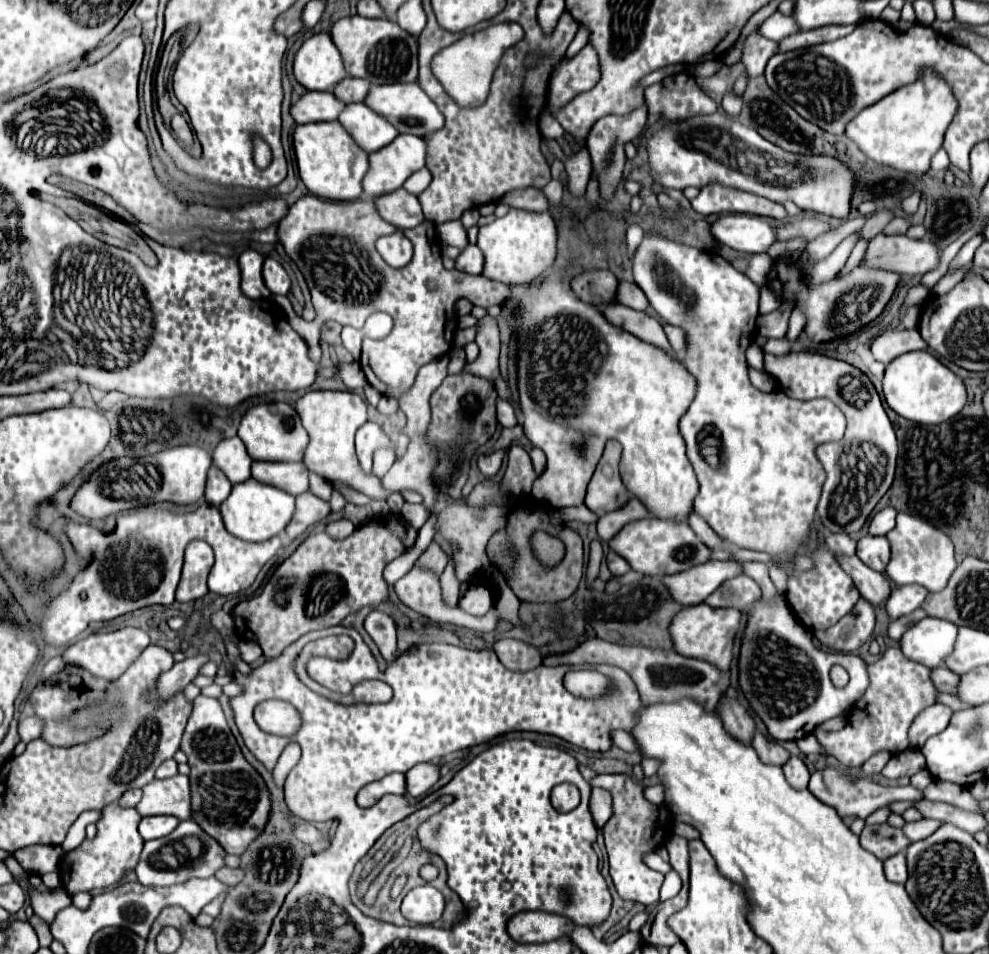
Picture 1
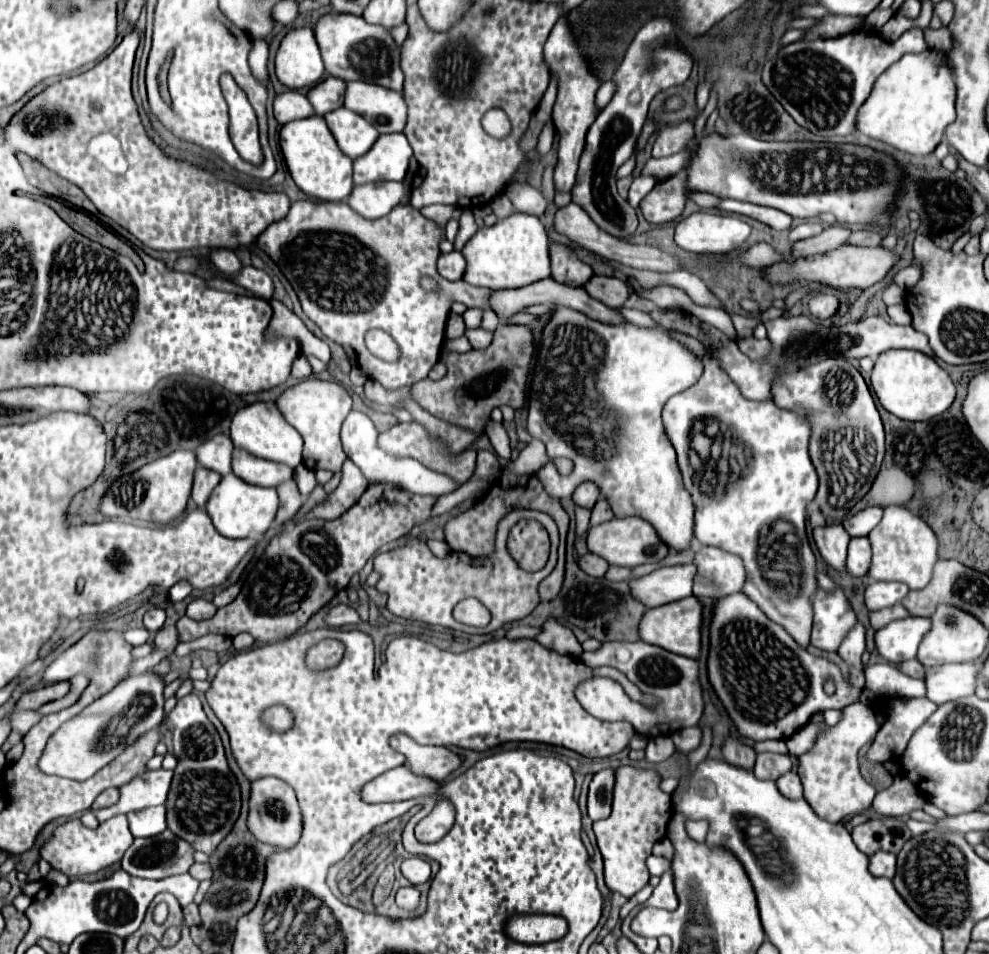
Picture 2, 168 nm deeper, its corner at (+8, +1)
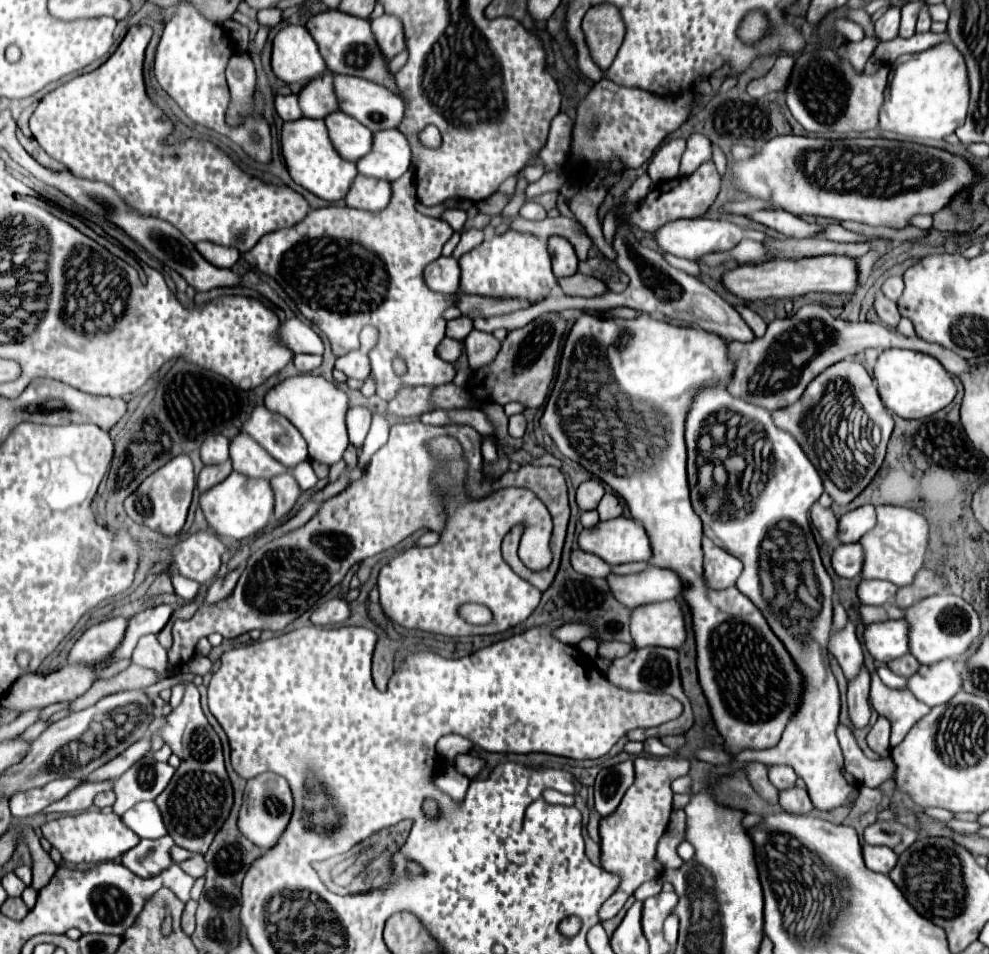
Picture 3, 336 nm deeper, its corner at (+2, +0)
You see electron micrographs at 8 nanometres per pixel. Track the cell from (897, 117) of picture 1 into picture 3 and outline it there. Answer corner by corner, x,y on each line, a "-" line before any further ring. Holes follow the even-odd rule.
949,41
921,53
901,55
891,65
879,127
915,139
943,139
963,125
969,105
969,77
963,55

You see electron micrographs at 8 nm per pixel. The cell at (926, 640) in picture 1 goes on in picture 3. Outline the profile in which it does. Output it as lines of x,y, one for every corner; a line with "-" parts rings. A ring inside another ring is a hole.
907,621
871,623
863,631
863,643
875,661
889,663
907,653

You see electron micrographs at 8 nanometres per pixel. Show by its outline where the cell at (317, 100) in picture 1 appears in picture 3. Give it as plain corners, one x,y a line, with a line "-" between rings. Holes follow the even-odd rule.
277,95
275,97
275,109
283,121
295,121
301,117
297,95

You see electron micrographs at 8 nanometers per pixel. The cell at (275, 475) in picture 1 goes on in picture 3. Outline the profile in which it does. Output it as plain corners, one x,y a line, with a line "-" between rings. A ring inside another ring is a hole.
237,433
231,439
229,453
231,453
233,469
247,477
271,479
277,473
287,471
287,467
283,467
279,461
271,459
271,455
259,443
255,443
247,433

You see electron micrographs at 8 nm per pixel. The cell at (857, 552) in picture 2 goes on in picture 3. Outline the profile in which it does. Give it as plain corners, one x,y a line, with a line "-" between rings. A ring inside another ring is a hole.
859,543
837,545
837,549
831,555
831,565
839,577
847,577
847,579
857,577
863,567
861,545

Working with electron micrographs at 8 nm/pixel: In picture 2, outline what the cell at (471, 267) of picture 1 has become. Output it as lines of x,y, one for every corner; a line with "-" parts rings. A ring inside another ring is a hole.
457,250
449,252
449,254
441,254
439,262
437,262
439,274
447,280
461,280
465,274
465,266
467,266
467,260

